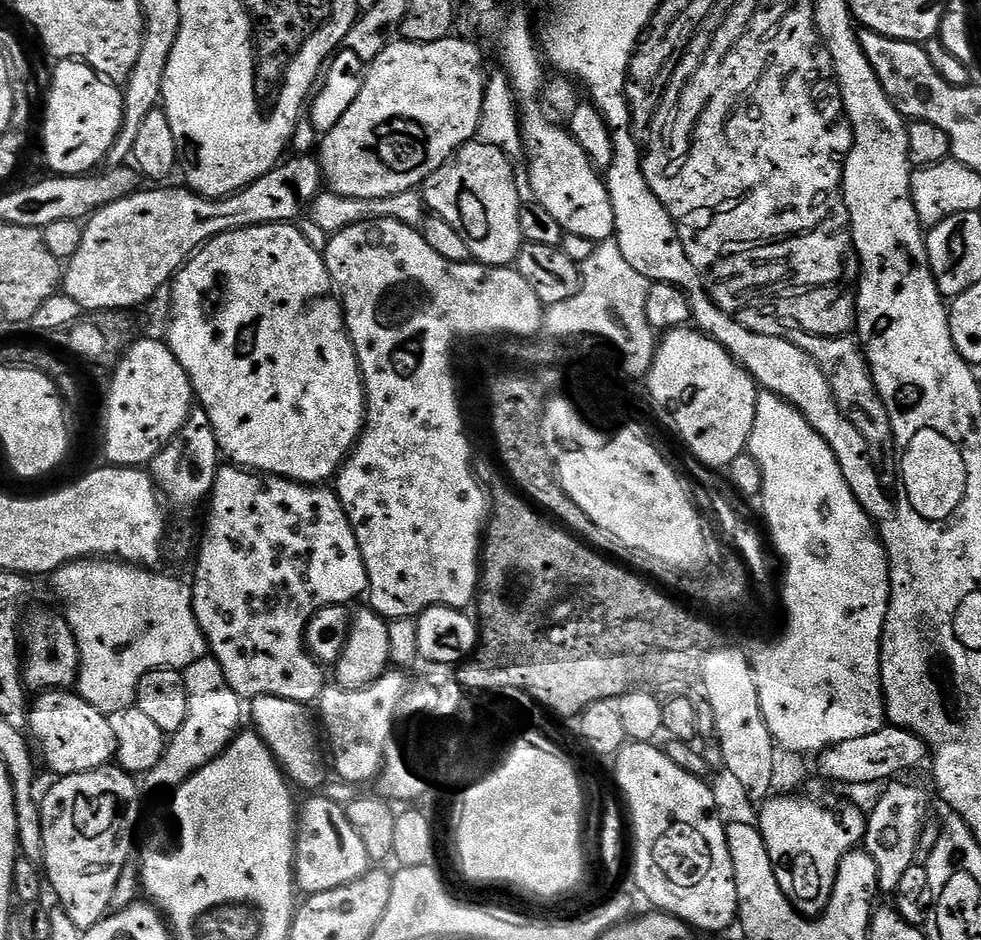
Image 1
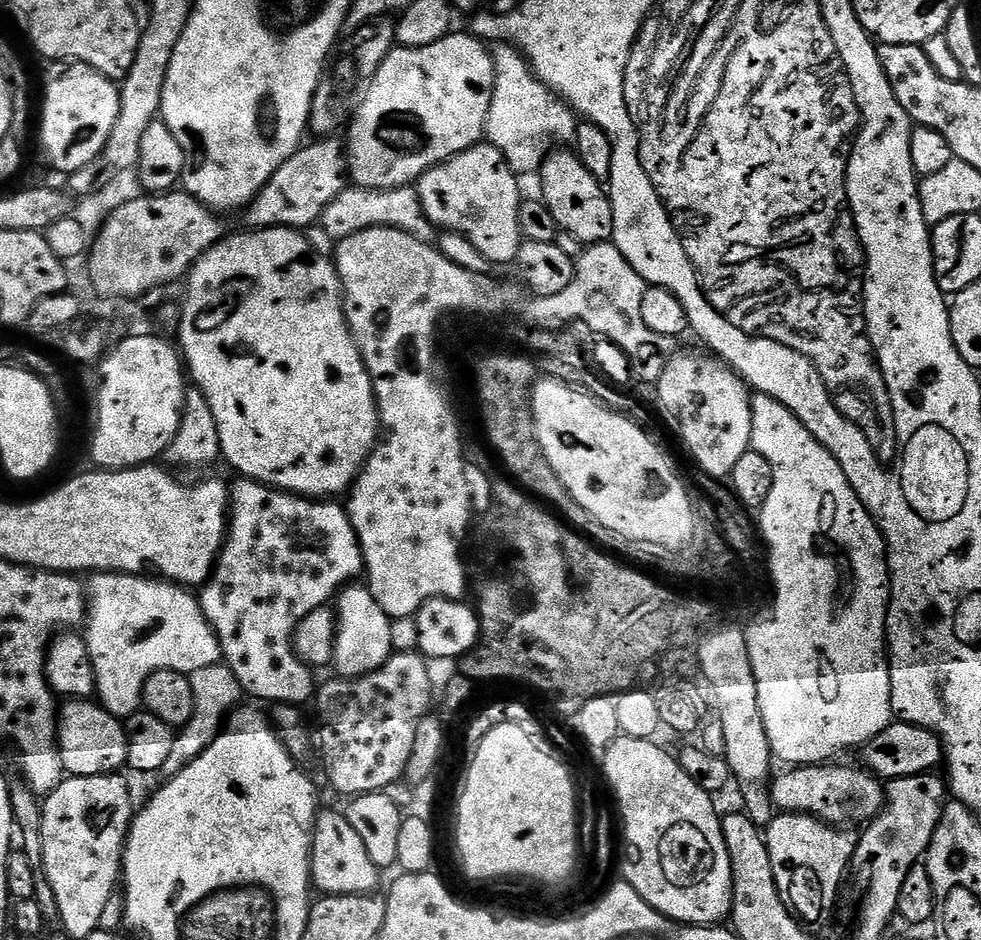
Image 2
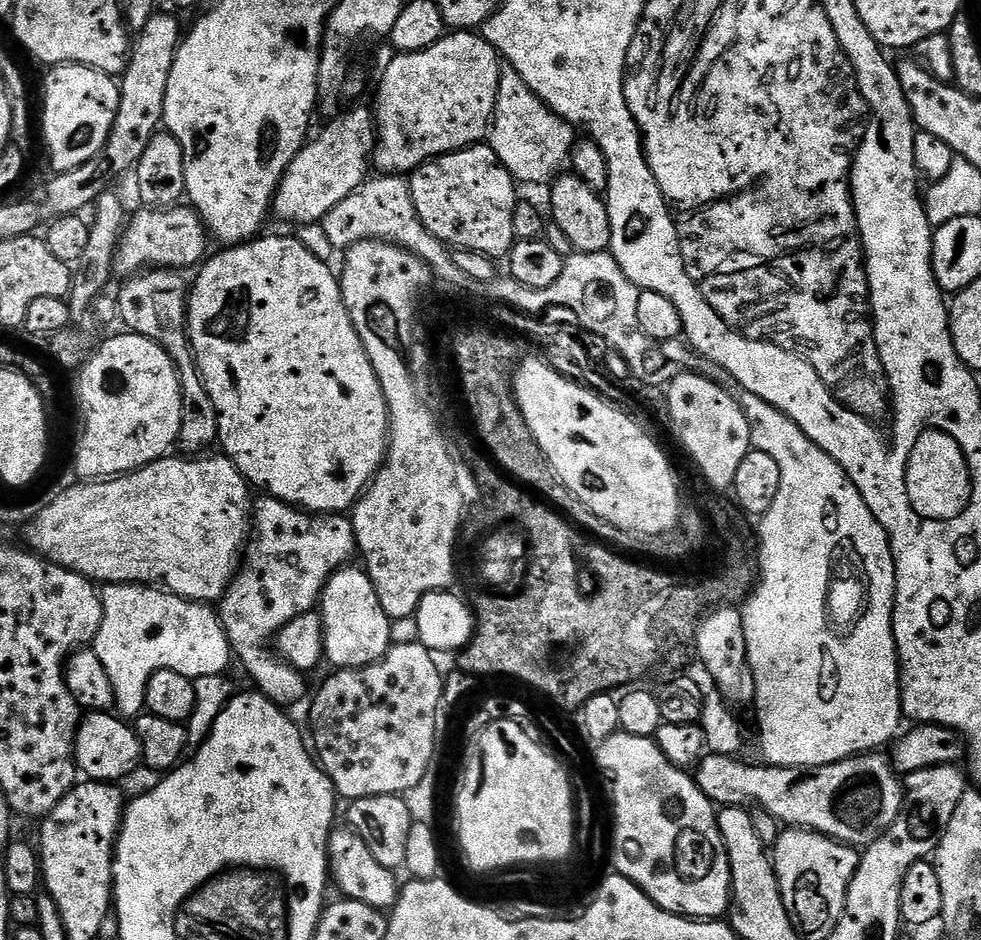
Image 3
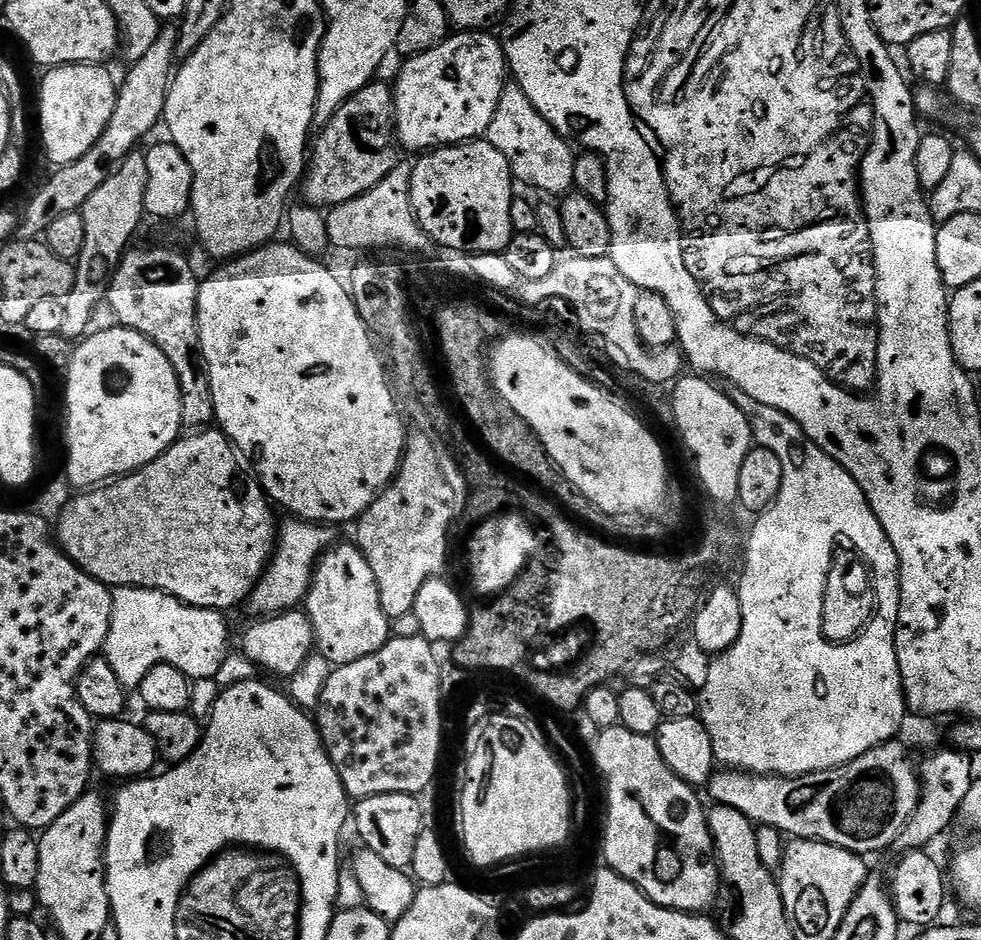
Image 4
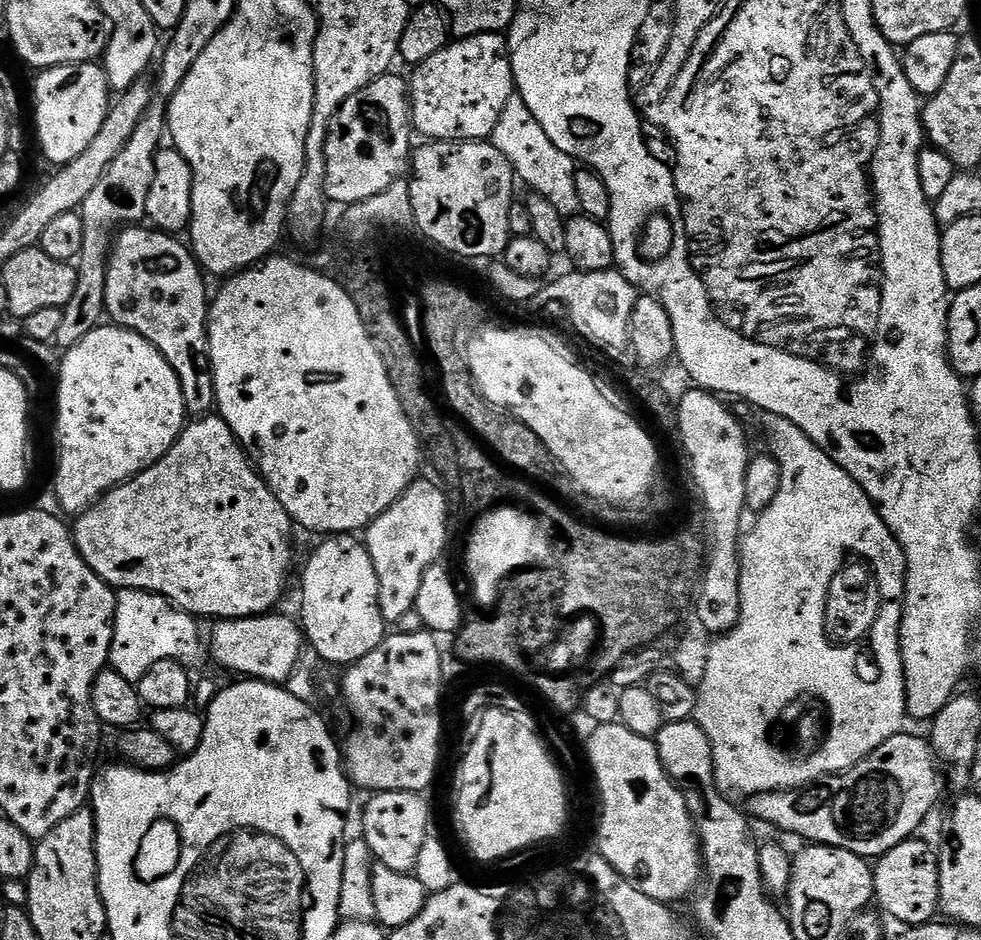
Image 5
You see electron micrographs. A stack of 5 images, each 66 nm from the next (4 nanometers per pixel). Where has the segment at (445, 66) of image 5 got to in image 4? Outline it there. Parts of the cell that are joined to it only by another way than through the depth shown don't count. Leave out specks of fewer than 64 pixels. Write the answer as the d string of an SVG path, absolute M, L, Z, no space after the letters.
M460 30L434 46L434 50L409 56L403 61L404 65L394 83L394 136L403 151L405 148L408 152L423 154L437 148L479 140L487 133L509 75L503 43L488 34L484 30Z

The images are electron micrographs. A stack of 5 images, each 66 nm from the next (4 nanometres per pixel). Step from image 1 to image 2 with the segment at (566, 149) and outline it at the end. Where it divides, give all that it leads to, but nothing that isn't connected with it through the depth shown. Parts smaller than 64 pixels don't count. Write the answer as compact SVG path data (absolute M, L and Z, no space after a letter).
M556 150L544 160L538 173L539 195L544 205L554 214L554 222L561 232L574 234L585 246L602 244L612 238L612 202L605 185L600 184L586 166L576 157L575 151Z

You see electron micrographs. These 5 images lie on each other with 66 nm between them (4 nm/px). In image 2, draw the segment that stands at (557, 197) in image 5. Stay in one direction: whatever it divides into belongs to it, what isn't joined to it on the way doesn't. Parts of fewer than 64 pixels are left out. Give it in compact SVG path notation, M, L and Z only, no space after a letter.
M496 42L490 51L494 62L494 90L484 127L487 143L493 144L513 172L521 177L539 173L553 149L575 141L577 113L536 77L519 48Z

